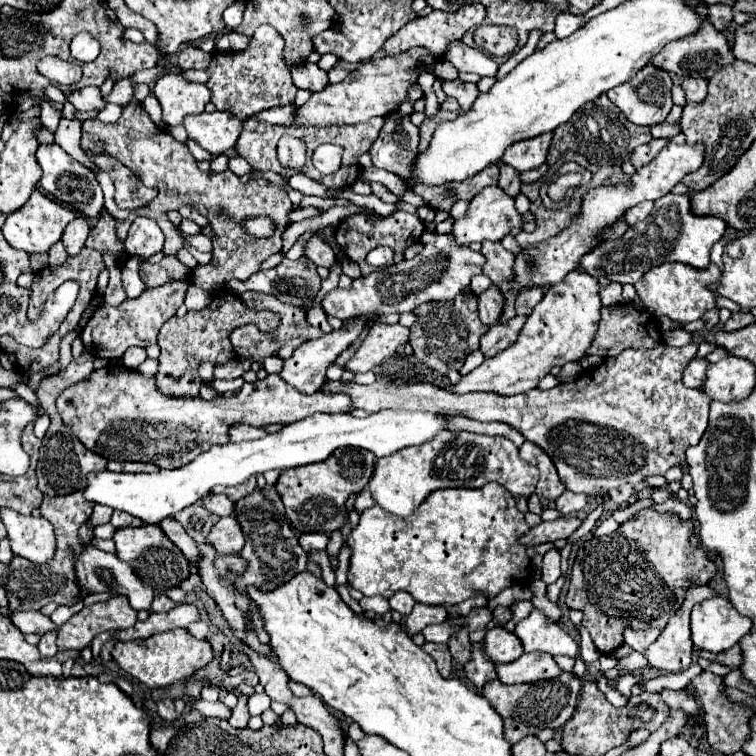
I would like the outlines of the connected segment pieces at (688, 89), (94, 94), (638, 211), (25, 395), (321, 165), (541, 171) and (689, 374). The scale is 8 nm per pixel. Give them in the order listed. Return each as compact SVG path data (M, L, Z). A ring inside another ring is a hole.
M686 78L682 82L688 102L702 102L708 94L708 82L704 78Z
M86 86L80 92L68 94L68 102L74 104L76 110L80 110L80 112L92 112L92 110L100 112L106 108L106 102L104 102L104 98L96 86Z
M640 202L638 206L632 206L632 208L624 214L624 220L626 220L630 226L634 226L634 224L640 222L642 218L646 218L646 216L652 212L652 208L654 208L654 202Z
M25 383L17 384L13 390L18 394L19 397L25 399L27 402L31 403L36 408L40 408L40 404L37 396L32 391L32 389Z
M322 144L314 150L312 162L320 170L320 174L334 174L332 170L338 170L338 166L340 166L340 148L332 148L332 146ZM332 152L334 152L334 156L332 156Z
M545 162L538 168L538 170L530 170L530 172L522 172L522 182L524 184L532 184L532 182L538 182L540 178L544 178L549 169L549 164Z
M694 358L688 366L686 366L686 372L682 376L682 382L688 386L688 388L702 388L704 380L706 380L706 370L708 370L710 362L704 360L704 358Z

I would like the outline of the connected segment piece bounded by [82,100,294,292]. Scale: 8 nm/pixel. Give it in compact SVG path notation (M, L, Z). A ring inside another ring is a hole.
M132 100L128 106L124 106L124 112L116 124L86 120L82 124L82 148L90 152L106 152L118 158L136 176L140 176L144 184L152 184L158 188L158 198L154 198L154 202L150 202L142 210L130 212L130 218L118 226L120 240L126 238L128 226L136 216L150 216L158 222L162 232L172 232L172 224L168 222L166 212L178 210L180 206L192 206L210 220L210 226L216 234L216 238L212 240L214 258L206 266L198 266L192 272L194 276L192 282L204 292L210 292L214 286L226 286L232 278L238 278L238 280L250 278L268 256L282 250L282 234L290 226L288 214L294 210L294 206L290 204L288 192L280 190L274 182L268 182L268 180L242 184L232 170L202 172L198 168L198 160L190 154L188 146L182 142L176 142L170 132L158 130L158 126L142 110L140 102ZM258 216L272 218L276 226L272 236L256 238L248 234L246 228L242 228L244 220L258 218ZM234 224L240 224L240 226L234 226Z

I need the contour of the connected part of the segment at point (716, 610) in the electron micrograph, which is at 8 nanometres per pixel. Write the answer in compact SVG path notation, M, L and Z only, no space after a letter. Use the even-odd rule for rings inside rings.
M722 596L704 600L692 610L692 642L700 650L724 652L746 636L750 628L750 618L740 616Z

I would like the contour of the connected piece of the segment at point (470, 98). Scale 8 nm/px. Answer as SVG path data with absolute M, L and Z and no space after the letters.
M454 80L454 82L444 82L444 94L446 96L454 96L462 108L462 112L468 112L470 106L474 104L476 96L480 94L476 84L466 84L462 80Z

